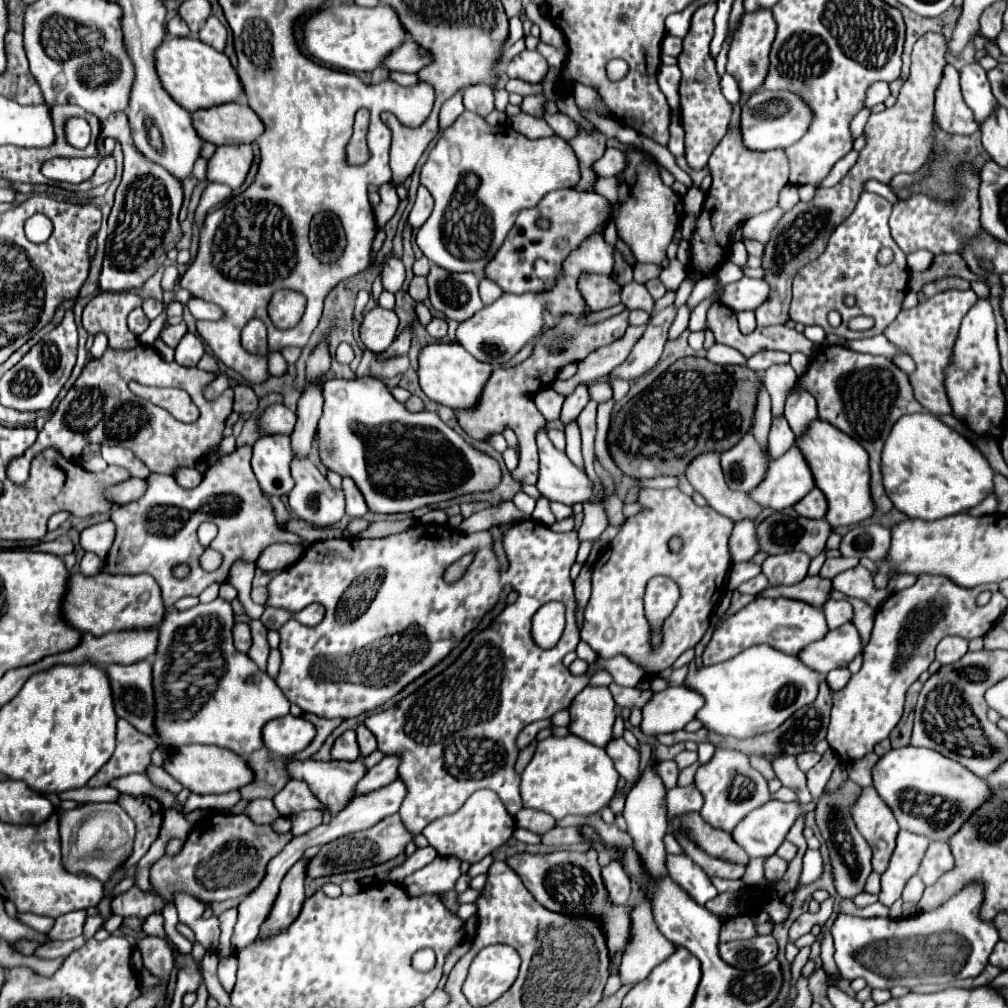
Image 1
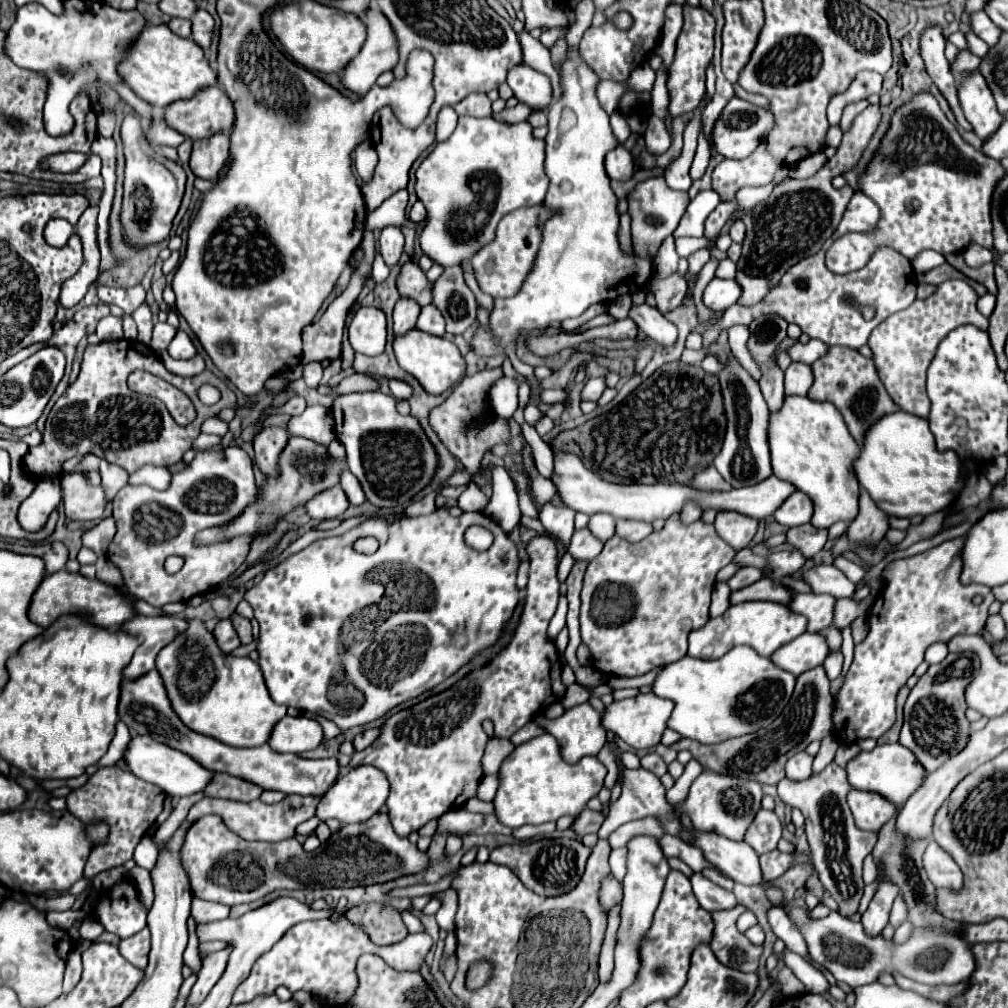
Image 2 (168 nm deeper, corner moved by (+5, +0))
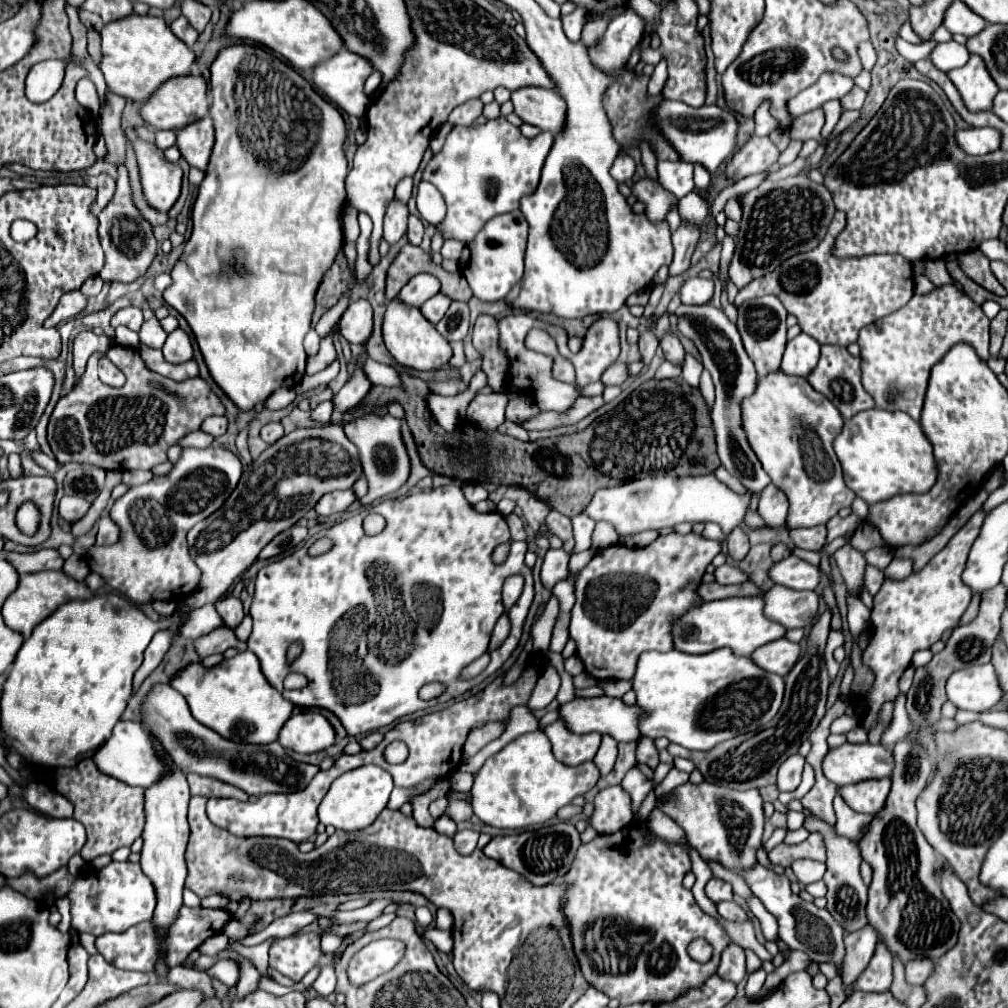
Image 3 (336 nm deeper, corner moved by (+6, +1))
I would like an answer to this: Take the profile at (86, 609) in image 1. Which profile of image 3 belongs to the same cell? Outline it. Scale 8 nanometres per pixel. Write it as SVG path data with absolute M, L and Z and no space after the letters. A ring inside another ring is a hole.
M41 571L39 575L23 575L19 577L19 585L17 591L13 591L13 595L9 595L9 599L5 599L3 603L3 619L5 625L17 633L21 633L25 639L31 635L33 627L39 625L43 619L47 619L59 605L73 601L73 599L89 599L93 593L87 589L87 585L67 577L63 571Z

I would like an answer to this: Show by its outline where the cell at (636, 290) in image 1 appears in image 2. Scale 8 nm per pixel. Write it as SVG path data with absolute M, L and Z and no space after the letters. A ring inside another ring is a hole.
M632 304L628 316L638 324L638 328L654 338L656 342L664 344L664 346L670 346L676 342L676 336L678 336L678 330L674 324L670 324L660 312L658 308L650 306L650 304Z

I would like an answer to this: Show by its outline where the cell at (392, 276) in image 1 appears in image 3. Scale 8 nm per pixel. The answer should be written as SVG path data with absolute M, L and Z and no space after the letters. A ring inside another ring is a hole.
M393 199L387 203L385 211L385 225L383 225L383 237L389 241L389 245L397 243L401 235L407 231L407 219L409 219L409 209L407 203Z

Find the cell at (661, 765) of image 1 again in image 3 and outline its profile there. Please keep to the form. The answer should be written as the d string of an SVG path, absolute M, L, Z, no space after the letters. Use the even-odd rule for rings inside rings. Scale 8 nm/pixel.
M641 737L641 739L637 741L637 751L635 751L635 755L637 755L637 763L645 763L645 765L649 765L651 769L655 769L655 767L659 765L657 747L655 747L655 743L653 743L649 737Z

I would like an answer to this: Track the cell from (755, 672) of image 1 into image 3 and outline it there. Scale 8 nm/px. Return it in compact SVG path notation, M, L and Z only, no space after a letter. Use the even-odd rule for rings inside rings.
M677 649L669 653L649 651L637 659L637 671L631 679L635 691L635 705L645 711L639 719L641 735L649 739L667 737L671 743L677 743L685 749L709 751L717 743L737 737L739 733L749 733L759 727L765 727L781 707L783 701L783 677L767 673L757 667L749 657L737 657L729 649L717 649L705 655L689 655Z

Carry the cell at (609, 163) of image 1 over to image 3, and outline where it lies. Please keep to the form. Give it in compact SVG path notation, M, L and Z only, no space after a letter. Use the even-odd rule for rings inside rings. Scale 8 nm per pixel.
M627 153L617 155L617 159L615 159L613 167L611 167L611 177L613 177L615 181L623 183L623 181L631 179L633 173L635 173L635 161L633 161Z

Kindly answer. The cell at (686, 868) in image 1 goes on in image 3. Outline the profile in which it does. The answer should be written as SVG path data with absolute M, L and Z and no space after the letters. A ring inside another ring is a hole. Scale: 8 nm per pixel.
M723 901L717 905L717 913L725 919L725 921L735 921L735 923L741 923L747 919L745 911L735 903L735 901Z

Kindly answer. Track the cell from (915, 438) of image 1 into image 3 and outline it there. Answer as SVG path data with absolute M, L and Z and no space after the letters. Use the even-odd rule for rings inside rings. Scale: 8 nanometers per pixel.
M875 407L857 413L845 423L843 431L833 441L833 447L843 467L847 487L869 505L897 493L929 491L937 479L931 443L925 439L919 423L903 411L883 411Z

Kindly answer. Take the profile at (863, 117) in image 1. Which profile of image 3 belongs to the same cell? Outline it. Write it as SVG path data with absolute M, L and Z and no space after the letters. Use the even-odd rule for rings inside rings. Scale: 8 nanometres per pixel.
M837 101L837 103L823 103L821 109L823 109L823 113L825 113L825 125L823 125L821 135L823 135L823 137L829 137L829 133L831 133L833 127L835 127L835 123L839 121L841 103L839 103L839 101Z

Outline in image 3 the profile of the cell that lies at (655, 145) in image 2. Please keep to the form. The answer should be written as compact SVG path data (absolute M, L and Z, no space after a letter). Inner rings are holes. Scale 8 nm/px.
M643 179L639 183L633 183L631 189L633 189L633 195L645 203L645 215L651 221L665 219L669 207L677 203L673 193L665 191L657 181L651 181L651 179Z

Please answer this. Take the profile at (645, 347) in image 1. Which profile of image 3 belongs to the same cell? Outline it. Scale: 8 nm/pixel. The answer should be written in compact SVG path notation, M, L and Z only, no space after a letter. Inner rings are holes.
M681 221L679 229L673 233L675 257L673 257L673 263L669 265L671 275L681 275L683 271L689 269L689 261L691 261L697 241L699 241L699 227Z

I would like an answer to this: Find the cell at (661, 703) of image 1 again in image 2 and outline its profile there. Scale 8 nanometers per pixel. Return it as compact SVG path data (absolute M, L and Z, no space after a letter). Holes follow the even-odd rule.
M638 694L628 700L612 702L606 712L602 714L602 724L606 730L612 730L616 736L620 736L630 748L634 750L648 750L656 744L660 744L662 734L666 730L666 720L670 720L670 712L674 710L672 700L662 700L660 696L650 694Z

